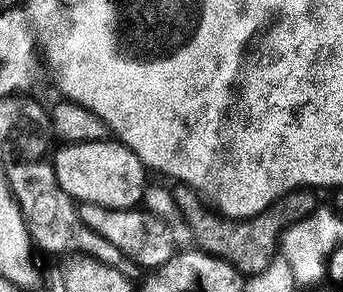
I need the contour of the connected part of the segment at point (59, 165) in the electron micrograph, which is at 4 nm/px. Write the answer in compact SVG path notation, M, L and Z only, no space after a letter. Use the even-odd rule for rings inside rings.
M109 139L98 143L64 145L61 150L61 153L59 150L55 154L58 181L62 183L62 189L81 206L97 205L107 209L134 209L145 204L150 188L150 182L148 182L150 170L144 166L142 159L138 159L138 155L134 155L134 151L130 151L119 141Z

